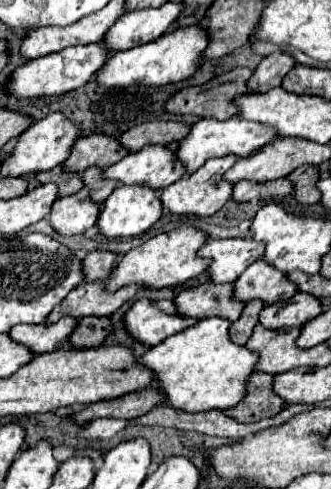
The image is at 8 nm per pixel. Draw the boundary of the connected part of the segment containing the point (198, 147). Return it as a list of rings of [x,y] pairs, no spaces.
[[[234,116],[230,120],[214,120],[214,118],[202,118],[198,120],[190,134],[180,142],[178,148],[178,158],[184,162],[188,174],[196,172],[206,160],[210,158],[220,158],[220,156],[228,156],[228,154],[238,154],[238,156],[250,156],[254,150],[262,148],[264,144],[268,144],[270,140],[276,138],[276,128],[272,126],[264,126],[258,122],[250,122],[244,120],[240,116]]]

